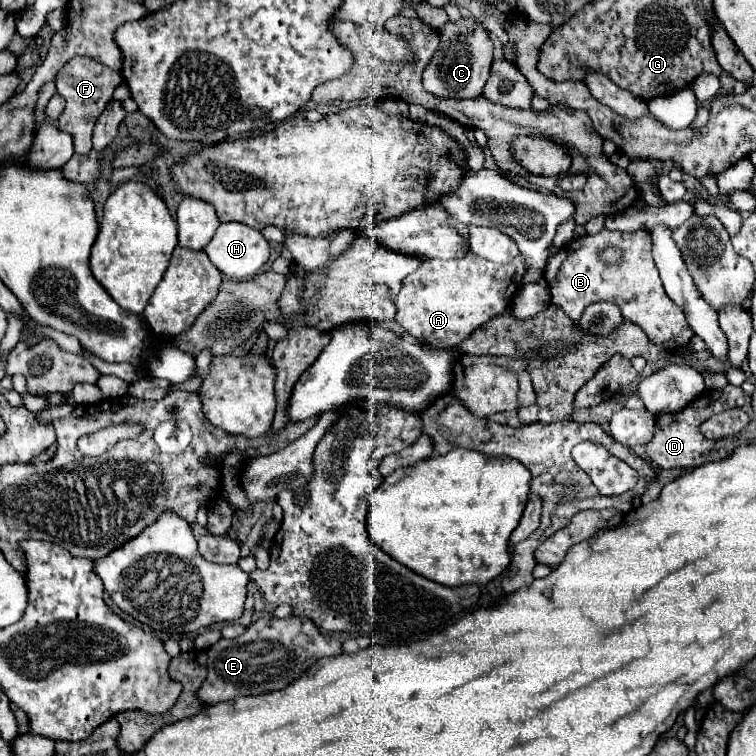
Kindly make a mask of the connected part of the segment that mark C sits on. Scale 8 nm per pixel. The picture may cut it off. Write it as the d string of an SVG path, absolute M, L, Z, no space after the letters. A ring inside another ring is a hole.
M461 18L457 22L447 22L439 30L439 46L431 58L431 62L423 70L423 86L445 98L477 98L489 78L491 62L493 62L493 40L489 32L477 18Z

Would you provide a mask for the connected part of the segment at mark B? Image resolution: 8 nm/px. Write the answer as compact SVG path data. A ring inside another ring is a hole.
M601 230L595 236L583 236L577 240L571 240L561 250L557 250L545 268L545 280L549 284L551 302L565 310L565 314L571 320L579 320L581 312L599 300L609 300L621 308L621 314L637 324L651 342L655 342L659 348L675 350L689 344L689 340L695 336L691 332L691 326L687 324L683 310L671 302L671 298L665 294L659 272L653 262L652 240L647 230L637 232L609 232ZM603 248L617 248L621 250L621 258L615 264L607 264L603 258L599 258L599 252Z

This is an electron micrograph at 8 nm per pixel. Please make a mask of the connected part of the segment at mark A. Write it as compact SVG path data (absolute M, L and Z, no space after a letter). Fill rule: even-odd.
M473 252L453 260L425 260L403 280L403 288L395 300L395 320L421 344L431 348L453 348L475 328L499 312L505 312L517 290L519 284L513 280L509 268L483 260Z

